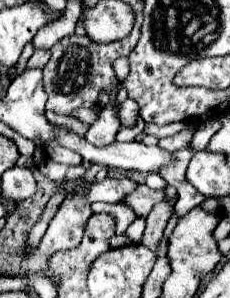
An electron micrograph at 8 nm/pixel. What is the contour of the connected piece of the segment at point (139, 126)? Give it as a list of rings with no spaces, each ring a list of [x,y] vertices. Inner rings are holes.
[[[137,115],[135,125],[133,125],[133,127],[125,127],[125,125],[123,125],[123,127],[119,129],[119,133],[117,133],[117,139],[119,139],[119,141],[133,141],[133,139],[143,131],[143,125],[145,125],[145,123],[141,123],[141,117]]]

